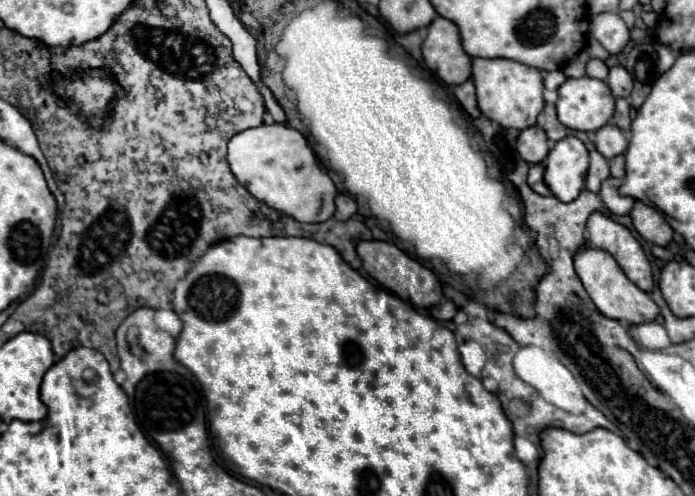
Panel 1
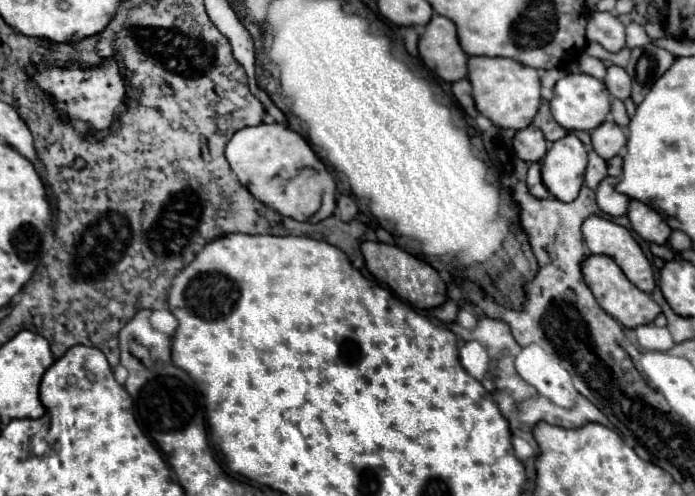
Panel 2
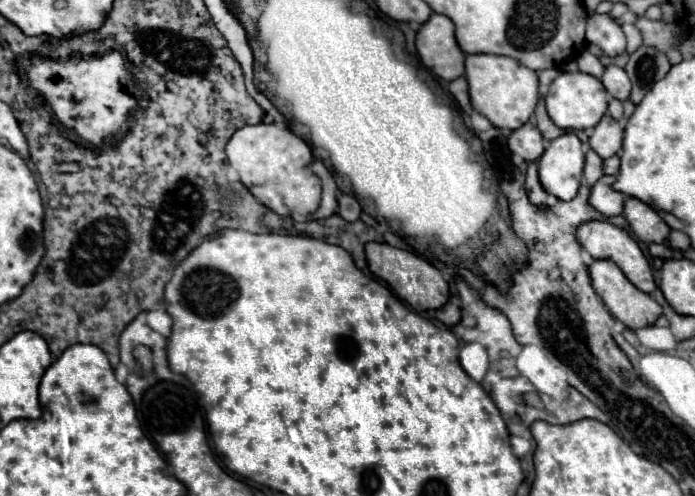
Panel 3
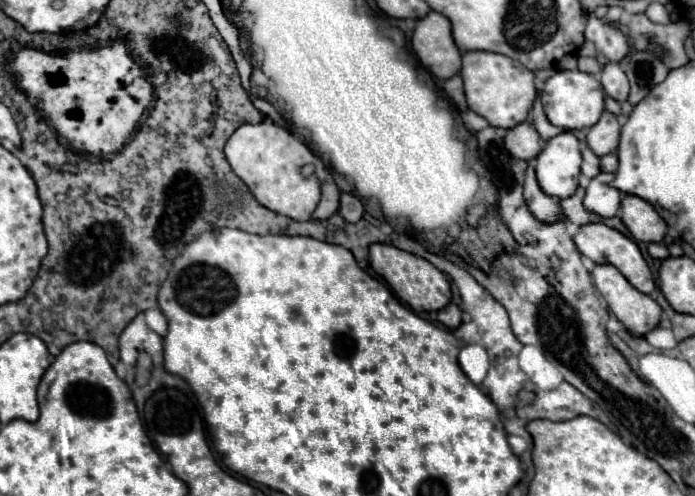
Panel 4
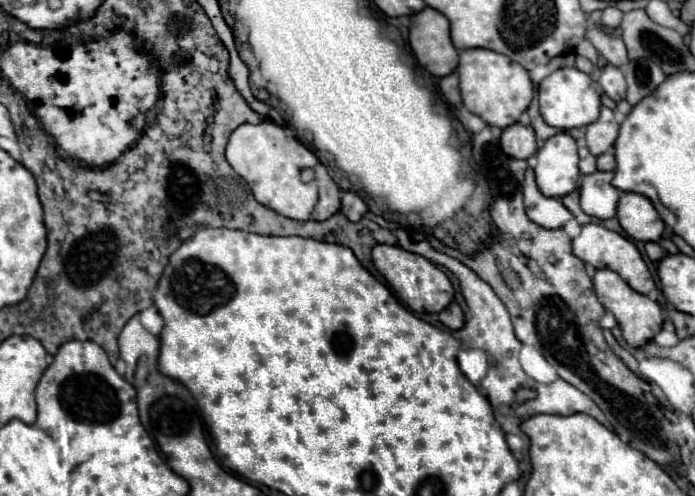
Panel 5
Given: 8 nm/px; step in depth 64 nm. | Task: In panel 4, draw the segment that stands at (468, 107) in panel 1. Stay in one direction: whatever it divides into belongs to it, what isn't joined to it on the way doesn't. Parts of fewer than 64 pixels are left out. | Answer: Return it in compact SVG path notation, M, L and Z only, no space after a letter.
M452 76L444 82L444 92L448 94L448 98L460 108L460 110L468 110L466 106L466 98L464 98L464 86L462 86L462 78L460 76Z

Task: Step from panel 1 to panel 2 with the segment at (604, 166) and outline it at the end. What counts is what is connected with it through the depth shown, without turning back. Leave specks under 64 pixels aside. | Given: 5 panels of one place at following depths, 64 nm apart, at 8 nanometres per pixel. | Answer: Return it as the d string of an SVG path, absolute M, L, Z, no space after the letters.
M588 152L588 168L584 174L586 186L596 190L596 186L600 184L600 180L604 180L608 176L606 172L606 160L602 160L596 152Z

